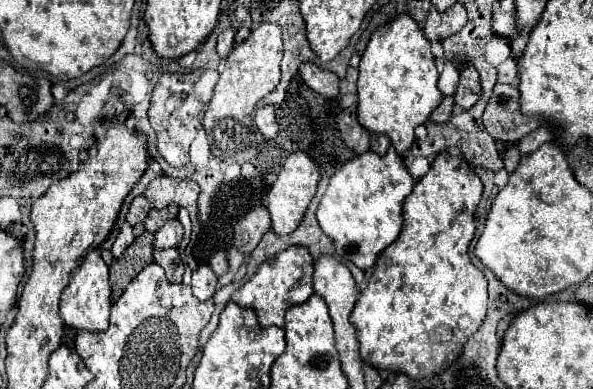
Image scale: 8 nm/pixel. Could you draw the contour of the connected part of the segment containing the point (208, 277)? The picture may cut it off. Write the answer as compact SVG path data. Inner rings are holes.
M208 265L198 267L192 273L192 293L200 299L206 301L208 297L212 297L216 291L216 275L212 273L212 269Z

